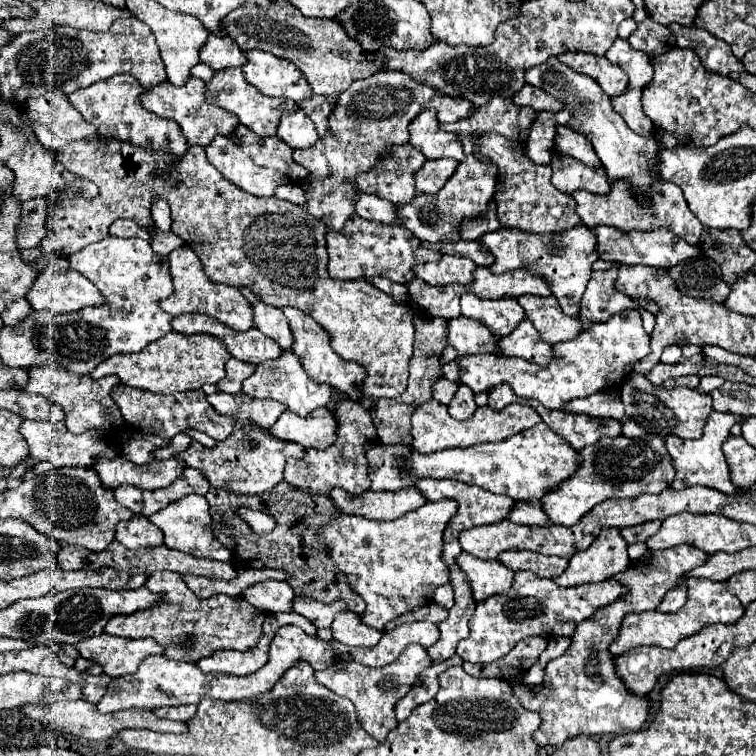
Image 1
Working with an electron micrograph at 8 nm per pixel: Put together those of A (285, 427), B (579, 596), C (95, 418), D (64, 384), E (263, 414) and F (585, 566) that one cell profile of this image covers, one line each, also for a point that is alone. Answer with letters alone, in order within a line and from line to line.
A
B
C D
E
F

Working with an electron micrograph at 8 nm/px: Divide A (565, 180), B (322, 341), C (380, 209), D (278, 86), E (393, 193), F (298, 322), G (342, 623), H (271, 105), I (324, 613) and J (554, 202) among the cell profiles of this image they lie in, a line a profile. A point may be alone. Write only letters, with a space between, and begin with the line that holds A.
A
B F
C
D
E
G
H
I
J

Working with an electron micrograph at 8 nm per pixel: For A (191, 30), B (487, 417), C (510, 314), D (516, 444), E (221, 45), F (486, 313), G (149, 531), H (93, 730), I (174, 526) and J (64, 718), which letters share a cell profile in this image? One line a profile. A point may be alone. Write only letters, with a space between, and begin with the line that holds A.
A
B
C F
D
E
G
H J
I

